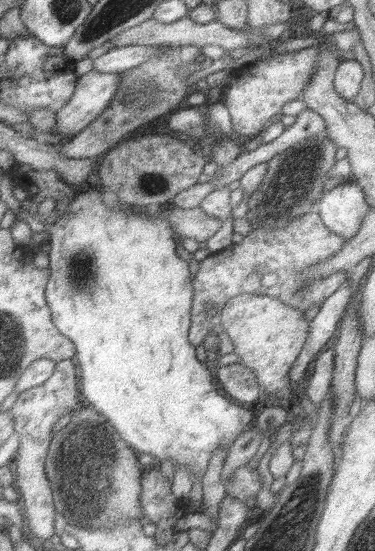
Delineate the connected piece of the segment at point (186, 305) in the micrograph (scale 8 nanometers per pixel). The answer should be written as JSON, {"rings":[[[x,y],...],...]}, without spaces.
{"rings":[[[89,180],[89,184],[79,188],[79,196],[75,198],[75,202],[69,206],[69,212],[57,220],[53,226],[47,226],[47,248],[49,248],[49,258],[51,258],[51,284],[47,288],[47,304],[51,306],[51,312],[55,314],[55,324],[57,328],[69,336],[71,340],[75,340],[79,354],[79,372],[81,372],[81,394],[85,404],[95,406],[97,414],[103,414],[107,420],[111,420],[111,424],[115,426],[115,430],[119,432],[119,436],[123,436],[123,440],[127,444],[131,444],[131,448],[137,454],[151,454],[153,458],[167,460],[171,458],[173,468],[179,466],[187,466],[191,472],[191,480],[195,482],[197,478],[203,478],[209,458],[215,454],[217,448],[225,448],[229,450],[229,446],[233,444],[235,438],[239,438],[241,432],[245,432],[251,422],[255,420],[253,414],[249,410],[245,410],[241,404],[233,402],[231,398],[227,398],[225,394],[221,394],[215,386],[213,386],[213,368],[209,364],[201,364],[195,358],[195,346],[191,344],[191,340],[187,340],[187,328],[191,328],[191,306],[193,306],[193,286],[191,286],[191,274],[189,274],[189,264],[185,260],[179,258],[179,254],[175,254],[175,232],[171,232],[171,224],[159,216],[159,212],[151,218],[151,216],[143,216],[143,214],[129,214],[125,210],[121,210],[119,206],[121,202],[115,196],[109,196],[105,190],[101,190],[101,186],[95,180]]]}

